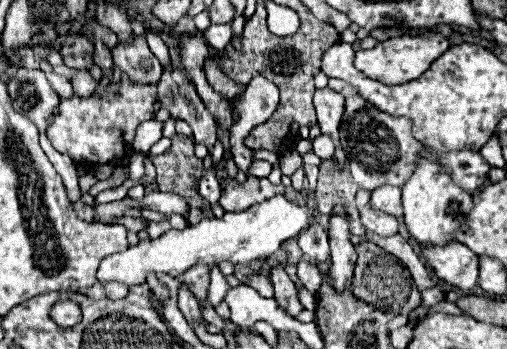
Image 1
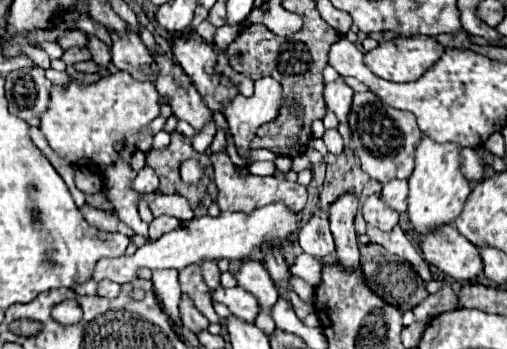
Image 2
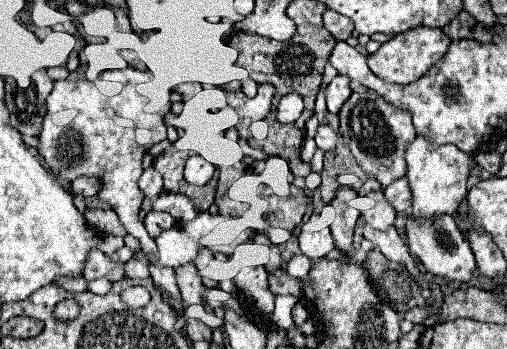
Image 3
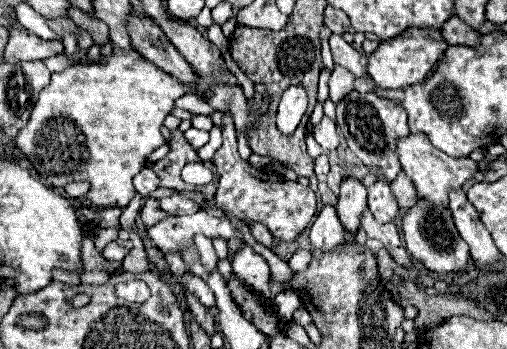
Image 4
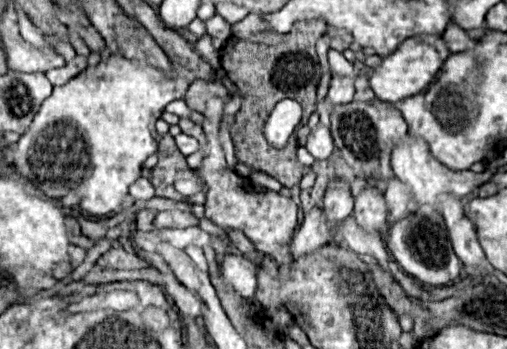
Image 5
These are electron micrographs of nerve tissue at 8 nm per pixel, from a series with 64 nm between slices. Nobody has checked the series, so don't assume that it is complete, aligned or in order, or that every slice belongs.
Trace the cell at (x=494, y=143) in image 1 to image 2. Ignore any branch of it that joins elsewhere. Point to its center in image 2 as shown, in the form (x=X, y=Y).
(x=496, y=146)

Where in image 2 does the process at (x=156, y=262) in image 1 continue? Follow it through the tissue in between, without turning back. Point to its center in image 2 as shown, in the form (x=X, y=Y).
(x=232, y=236)

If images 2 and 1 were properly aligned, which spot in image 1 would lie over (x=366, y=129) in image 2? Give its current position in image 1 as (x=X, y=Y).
(x=355, y=133)

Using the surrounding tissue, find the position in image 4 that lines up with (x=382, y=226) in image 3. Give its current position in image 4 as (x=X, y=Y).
(x=387, y=225)

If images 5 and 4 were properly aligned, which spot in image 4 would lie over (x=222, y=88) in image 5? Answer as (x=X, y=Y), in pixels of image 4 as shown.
(x=231, y=79)

